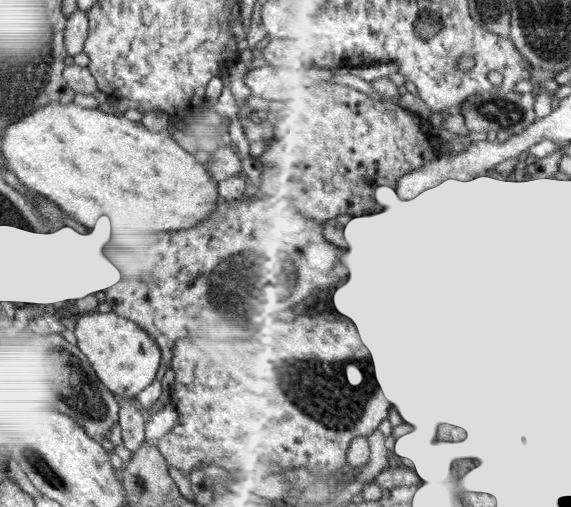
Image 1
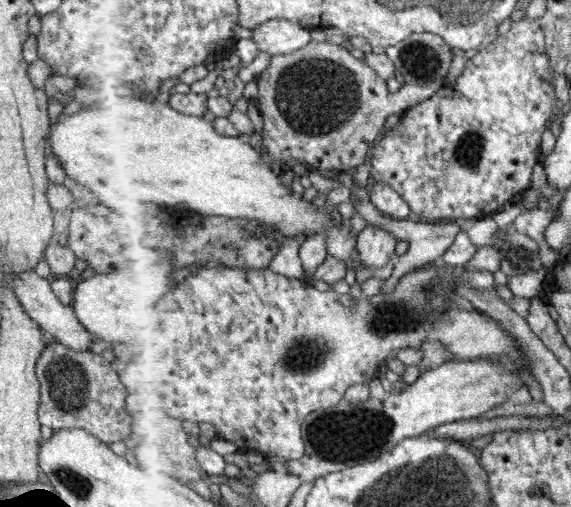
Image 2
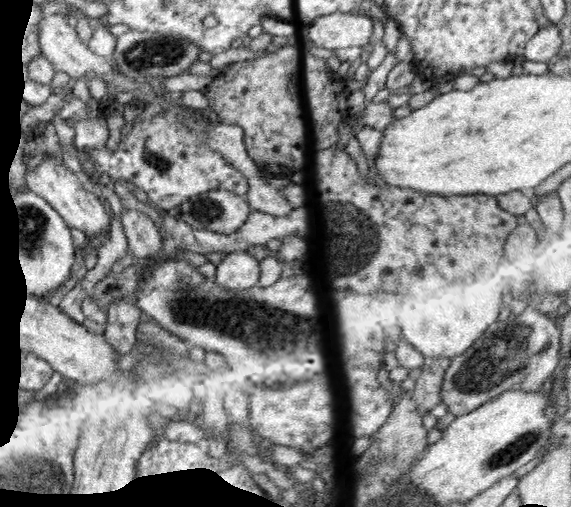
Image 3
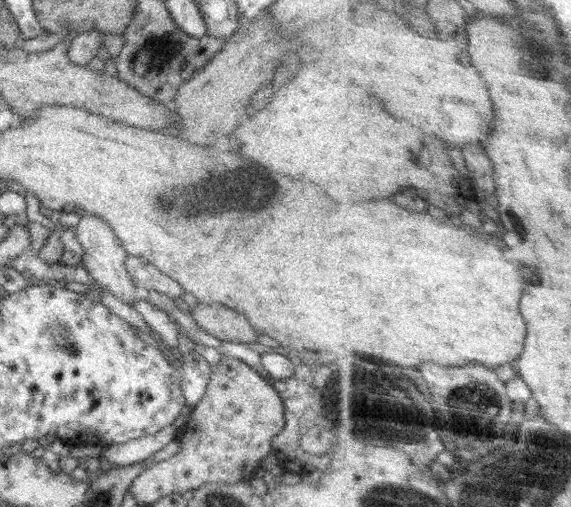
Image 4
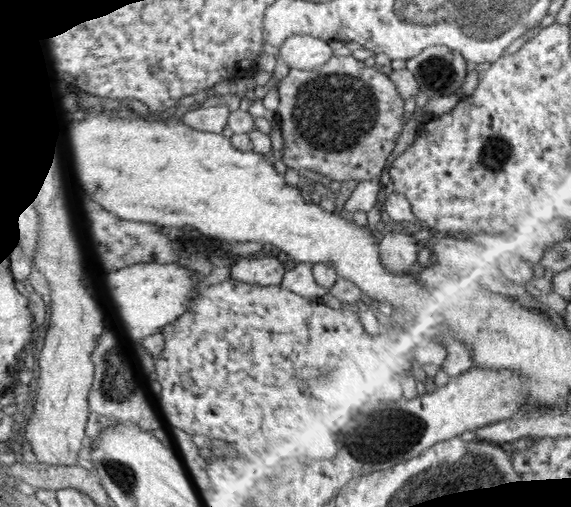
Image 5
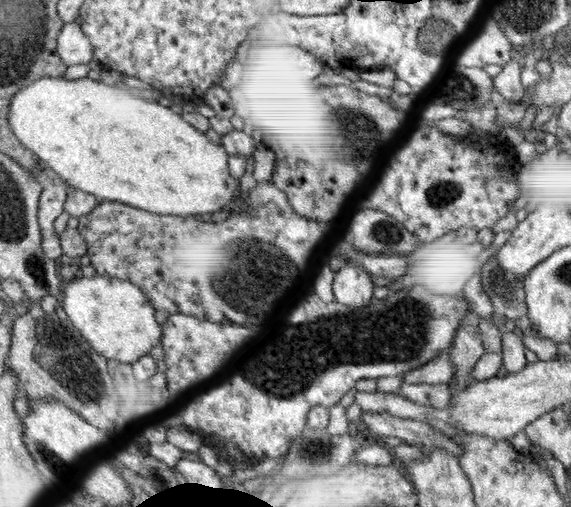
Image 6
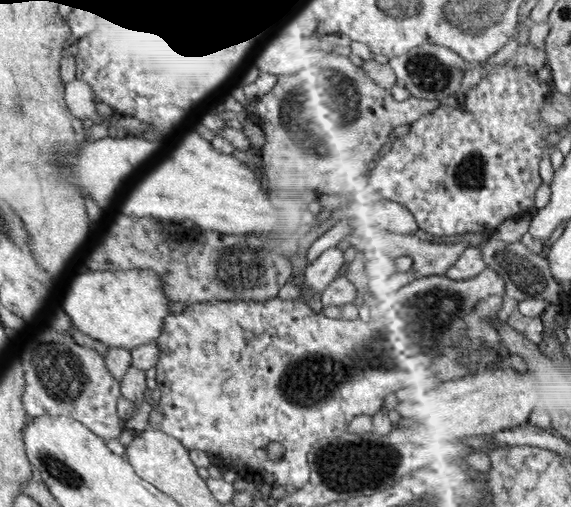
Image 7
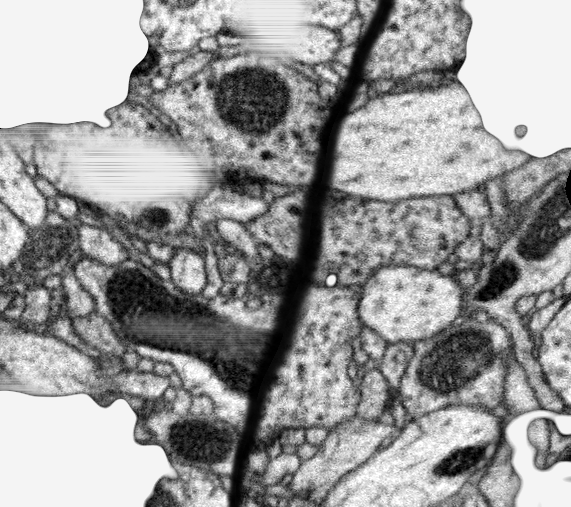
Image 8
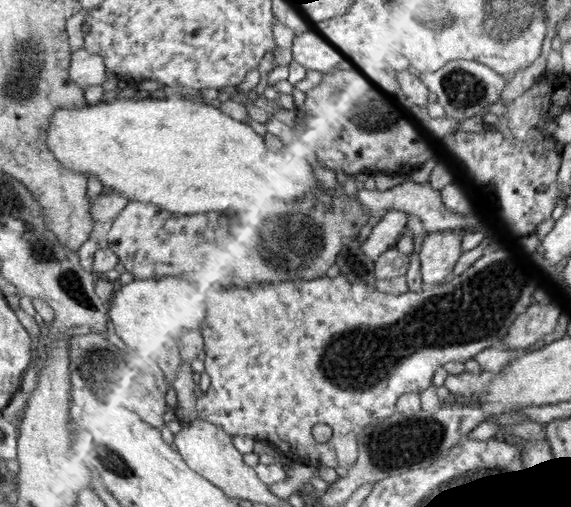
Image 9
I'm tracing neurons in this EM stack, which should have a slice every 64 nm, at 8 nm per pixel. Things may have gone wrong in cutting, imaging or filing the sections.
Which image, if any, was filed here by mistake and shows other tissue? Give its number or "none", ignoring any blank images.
4

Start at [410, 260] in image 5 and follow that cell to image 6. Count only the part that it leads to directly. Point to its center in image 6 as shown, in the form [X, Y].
[355, 287]

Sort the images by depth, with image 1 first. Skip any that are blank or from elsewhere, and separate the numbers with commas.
1, 3, 6, 8, 9, 7, 2, 5

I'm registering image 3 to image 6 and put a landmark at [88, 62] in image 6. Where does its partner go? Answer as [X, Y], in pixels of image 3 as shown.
[530, 59]

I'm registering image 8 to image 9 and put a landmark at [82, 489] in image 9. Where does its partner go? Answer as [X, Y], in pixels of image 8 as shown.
[488, 495]

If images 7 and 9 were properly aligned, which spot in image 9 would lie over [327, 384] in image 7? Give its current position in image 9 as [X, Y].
[374, 361]

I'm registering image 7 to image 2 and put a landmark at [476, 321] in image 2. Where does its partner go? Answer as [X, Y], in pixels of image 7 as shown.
[482, 341]

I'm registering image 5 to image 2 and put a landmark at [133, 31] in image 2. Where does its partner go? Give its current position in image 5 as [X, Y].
[150, 48]

